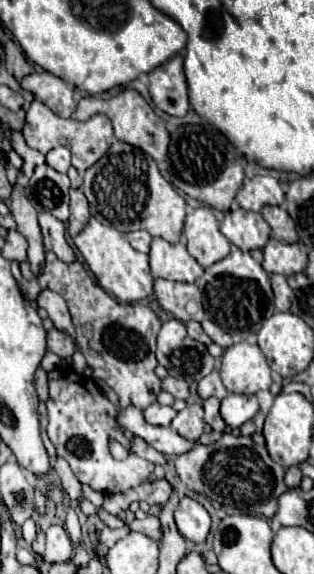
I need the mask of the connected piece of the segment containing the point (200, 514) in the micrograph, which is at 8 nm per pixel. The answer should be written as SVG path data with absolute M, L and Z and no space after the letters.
M183 497L175 511L175 523L185 539L193 543L205 543L211 527L211 517L201 503L197 503L195 499Z

